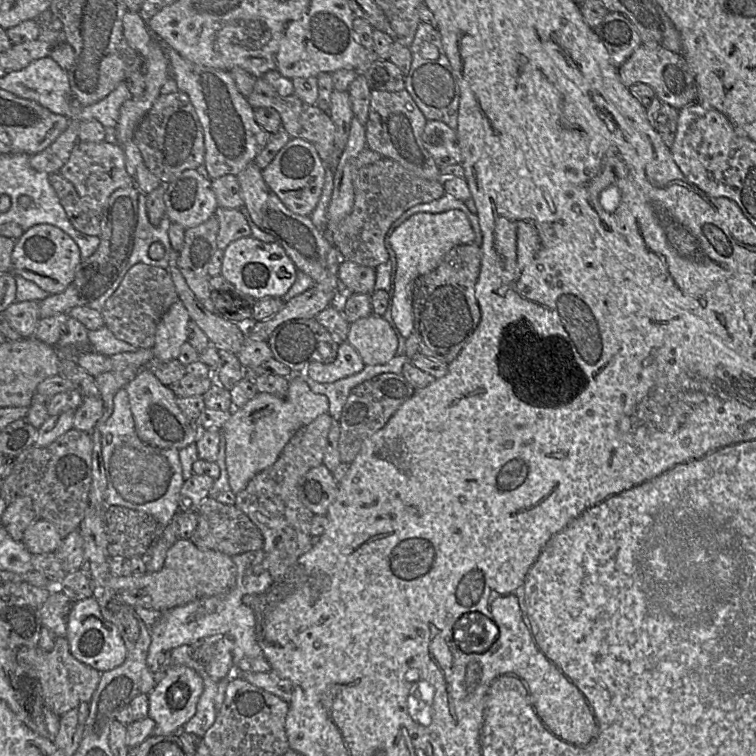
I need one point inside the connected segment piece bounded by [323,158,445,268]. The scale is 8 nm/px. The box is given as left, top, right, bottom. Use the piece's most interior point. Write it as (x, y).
(384, 190)

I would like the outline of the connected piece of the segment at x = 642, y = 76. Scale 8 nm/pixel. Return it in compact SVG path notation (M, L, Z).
M641 45L619 67L619 76L627 87L638 83L650 86L661 102L678 110L698 101L695 76L681 52L673 52L664 47L650 48Z

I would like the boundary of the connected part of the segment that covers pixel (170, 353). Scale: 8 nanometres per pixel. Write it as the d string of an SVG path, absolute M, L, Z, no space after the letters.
M178 300L169 308L159 322L155 342L151 348L155 362L177 359L181 346L187 342L189 314Z

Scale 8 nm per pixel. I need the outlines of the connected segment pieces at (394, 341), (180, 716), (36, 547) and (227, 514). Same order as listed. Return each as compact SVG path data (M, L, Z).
M374 313L350 323L345 341L356 349L365 365L387 363L396 355L399 343L392 324L384 317Z
M169 665L163 679L148 694L148 717L155 722L152 735L169 735L181 731L195 714L202 692L203 680L196 671L183 665Z
M36 519L25 531L22 542L34 554L56 553L63 538L49 521Z
M208 497L198 507L196 515L197 527L190 540L201 549L216 550L232 557L263 548L264 538L259 528L234 505L225 505Z

